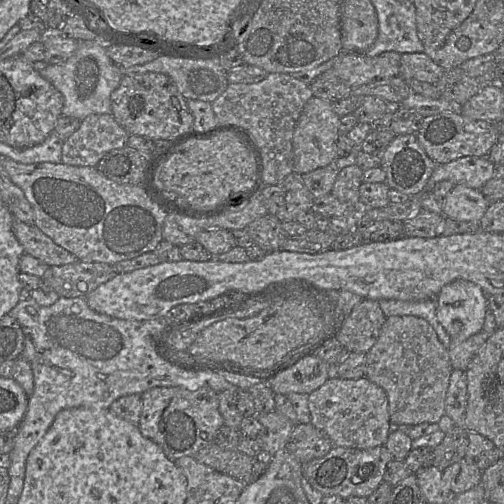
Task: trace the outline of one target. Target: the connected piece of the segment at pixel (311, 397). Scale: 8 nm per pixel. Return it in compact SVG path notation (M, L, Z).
M366 377L360 379L329 378L308 395L311 424L323 432L334 446L372 449L385 446L390 434L388 396L384 389Z

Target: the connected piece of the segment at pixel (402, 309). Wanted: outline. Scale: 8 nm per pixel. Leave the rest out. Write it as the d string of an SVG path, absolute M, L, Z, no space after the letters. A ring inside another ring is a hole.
M432 299L423 301L380 300L379 304L387 318L416 316L425 319L435 330L443 346L449 349L452 338L437 319L436 301Z

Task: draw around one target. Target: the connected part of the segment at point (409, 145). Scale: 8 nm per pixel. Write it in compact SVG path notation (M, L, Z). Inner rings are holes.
M404 134L395 136L387 146L381 159L380 167L386 173L385 183L389 188L412 196L422 191L437 163L434 162L419 144L416 134Z

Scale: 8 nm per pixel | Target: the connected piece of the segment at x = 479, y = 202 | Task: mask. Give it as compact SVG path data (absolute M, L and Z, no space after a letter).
M456 184L444 198L443 215L458 221L480 221L490 201L478 189Z

